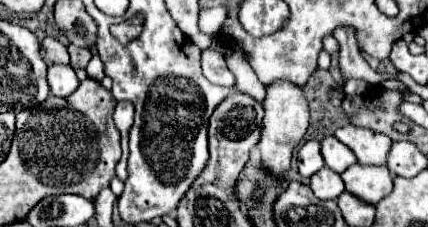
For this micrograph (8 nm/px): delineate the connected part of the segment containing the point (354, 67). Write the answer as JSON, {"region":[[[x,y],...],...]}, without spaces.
{"region":[[[339,26],[333,32],[333,36],[341,44],[341,48],[339,48],[339,68],[341,68],[341,76],[343,76],[345,82],[351,80],[351,78],[361,78],[361,80],[365,80],[369,84],[379,84],[381,80],[389,78],[389,76],[377,74],[375,70],[369,68],[369,64],[365,62],[365,58],[359,52],[355,28]]]}

